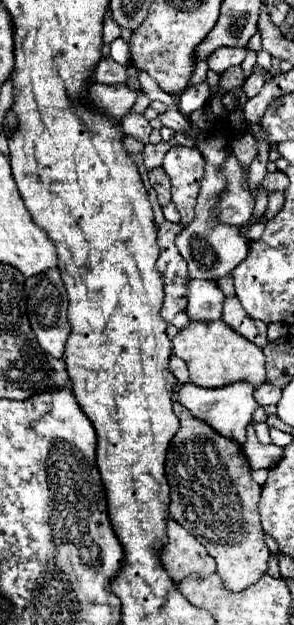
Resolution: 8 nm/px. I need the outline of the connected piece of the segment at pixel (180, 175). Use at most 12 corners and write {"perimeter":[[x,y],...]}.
{"perimeter":[[175,146],[163,168],[181,224],[195,214],[205,160],[197,148]]}

